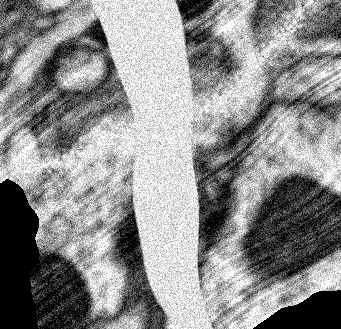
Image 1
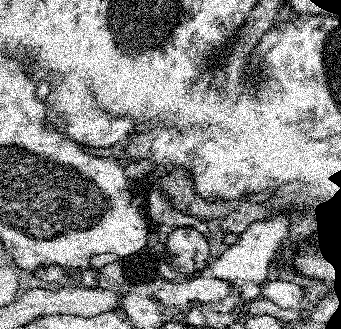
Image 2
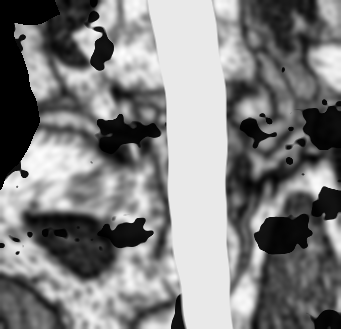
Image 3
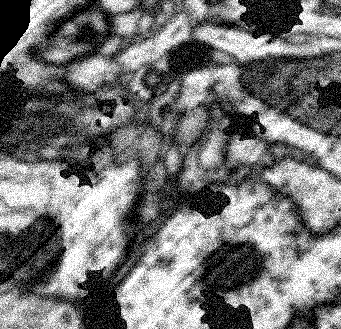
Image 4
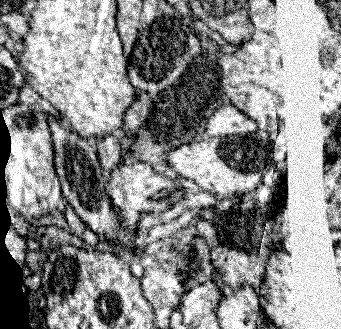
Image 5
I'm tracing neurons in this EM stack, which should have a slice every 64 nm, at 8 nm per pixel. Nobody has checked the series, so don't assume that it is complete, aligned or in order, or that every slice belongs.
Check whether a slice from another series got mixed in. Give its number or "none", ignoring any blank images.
5

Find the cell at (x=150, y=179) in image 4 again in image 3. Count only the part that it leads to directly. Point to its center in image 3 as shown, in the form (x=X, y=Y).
(x=149, y=115)

